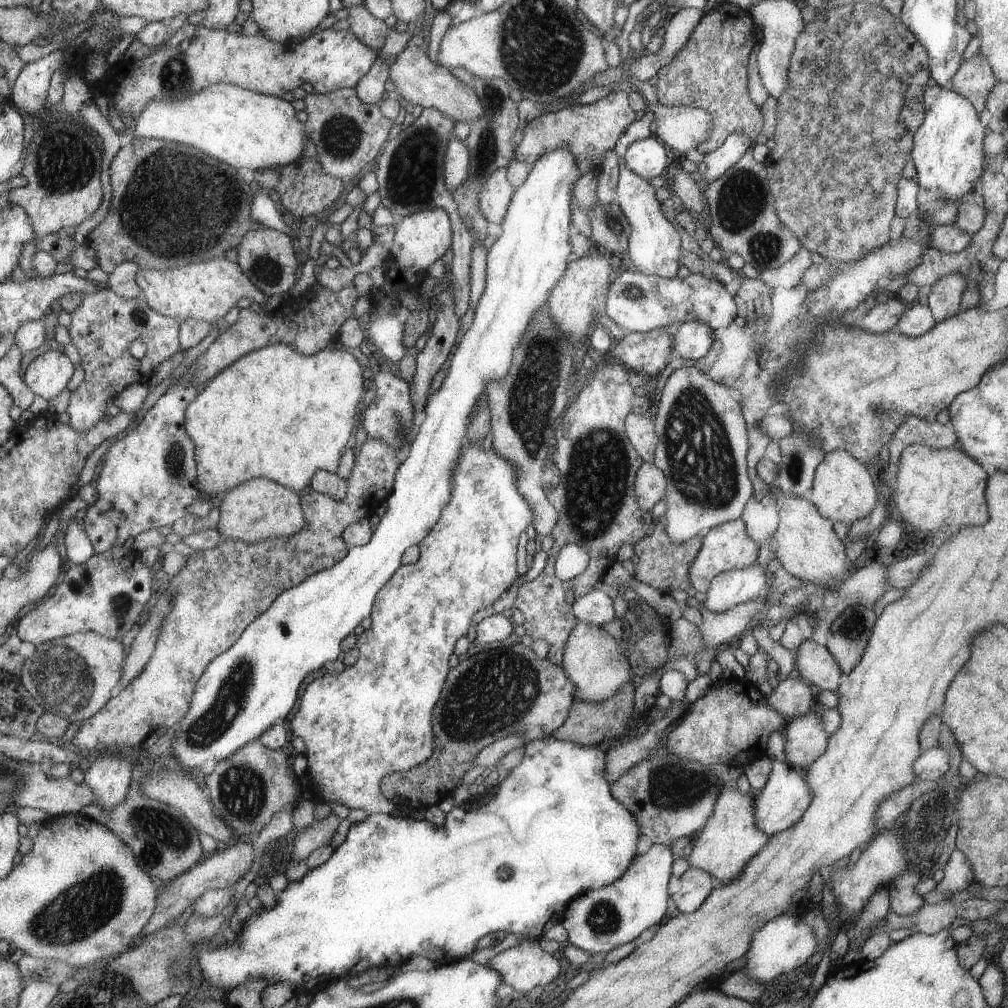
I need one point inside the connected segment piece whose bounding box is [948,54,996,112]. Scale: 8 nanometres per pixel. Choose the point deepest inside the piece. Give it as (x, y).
(974, 79)

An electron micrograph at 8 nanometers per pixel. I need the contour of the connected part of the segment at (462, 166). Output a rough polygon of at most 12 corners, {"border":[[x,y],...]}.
{"border":[[457,138],[447,143],[443,178],[453,192],[468,179],[470,156]]}

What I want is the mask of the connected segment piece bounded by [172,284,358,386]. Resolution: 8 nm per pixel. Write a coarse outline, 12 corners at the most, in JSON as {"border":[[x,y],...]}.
{"border":[[321,287],[298,312],[239,309],[172,385],[196,386],[240,356],[283,343],[325,349],[357,292]]}

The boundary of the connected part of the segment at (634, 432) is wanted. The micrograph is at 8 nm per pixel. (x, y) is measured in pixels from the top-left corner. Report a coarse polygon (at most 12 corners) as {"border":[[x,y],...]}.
{"border":[[631,413],[626,436],[645,463],[658,439],[652,416]]}

